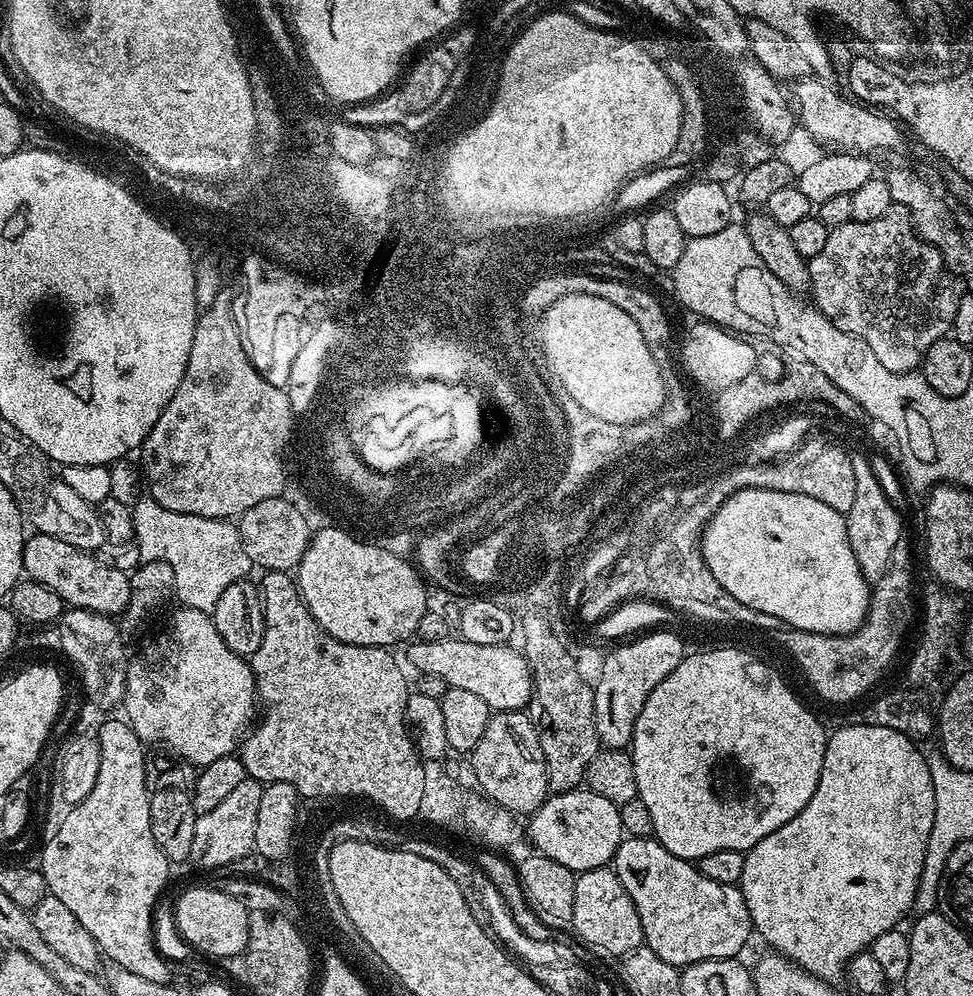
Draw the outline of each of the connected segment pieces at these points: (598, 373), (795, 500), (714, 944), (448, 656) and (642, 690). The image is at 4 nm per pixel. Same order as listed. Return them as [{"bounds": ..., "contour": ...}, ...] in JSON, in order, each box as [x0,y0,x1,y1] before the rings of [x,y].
[{"bounds":[542,294,666,425],"contour":[[[574,294],[562,298],[545,310],[543,326],[542,346],[547,363],[562,380],[563,391],[583,409],[608,423],[622,425],[630,424],[640,416],[650,415],[654,402],[659,401],[660,385],[666,380],[660,374],[661,365],[652,357],[642,330],[634,322],[634,318],[626,314],[626,310],[618,310],[618,306],[614,306],[614,302],[606,302],[606,298]]]},{"bounds":[702,489,870,635],"contour":[[[742,489],[733,493],[708,521],[702,539],[704,561],[735,600],[766,615],[777,616],[789,629],[851,635],[867,618],[870,584],[856,561],[847,530],[845,513],[826,506],[824,500],[801,492]]]},{"bounds":[614,838,753,966],"contour":[[[655,838],[621,839],[614,871],[642,918],[644,944],[665,962],[687,966],[703,960],[731,960],[741,955],[748,935],[753,935],[752,919],[737,885],[710,882],[693,861],[670,854]]]},{"bounds":[408,638,532,712],"contour":[[[453,638],[442,642],[420,640],[408,652],[408,660],[416,667],[417,673],[438,674],[446,678],[449,688],[471,690],[478,694],[489,709],[498,712],[519,712],[529,707],[532,699],[532,671],[523,651],[512,649],[508,644],[498,646],[478,646],[463,638]]]},{"bounds":[593,631,686,749],"contour":[[[662,631],[637,635],[604,657],[604,664],[595,677],[593,694],[597,738],[604,748],[627,749],[631,745],[634,725],[642,706],[646,706],[646,698],[650,698],[654,686],[658,686],[658,682],[662,682],[662,678],[671,674],[674,666],[684,660],[686,647],[683,642],[674,633]]]}]

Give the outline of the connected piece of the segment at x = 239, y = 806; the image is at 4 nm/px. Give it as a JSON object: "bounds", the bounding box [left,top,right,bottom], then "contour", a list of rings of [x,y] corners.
{"bounds":[191,778,264,868],"contour":[[[246,778],[214,810],[201,812],[194,822],[194,846],[191,863],[200,868],[224,868],[243,856],[252,856],[256,843],[254,830],[258,827],[258,802],[262,802],[264,785]]]}

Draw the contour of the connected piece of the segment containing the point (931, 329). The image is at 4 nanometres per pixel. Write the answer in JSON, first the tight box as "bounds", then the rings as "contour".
{"bounds":[808,203,957,371],"contour":[[[893,203],[892,209],[882,218],[874,218],[874,222],[852,220],[831,229],[826,246],[822,246],[821,252],[808,261],[808,269],[812,279],[810,296],[813,296],[815,307],[830,318],[838,330],[846,330],[846,334],[862,338],[886,370],[917,371],[926,350],[949,335],[956,313],[957,293],[952,293],[951,286],[944,284],[946,267],[942,253],[921,240],[904,205]]]}

